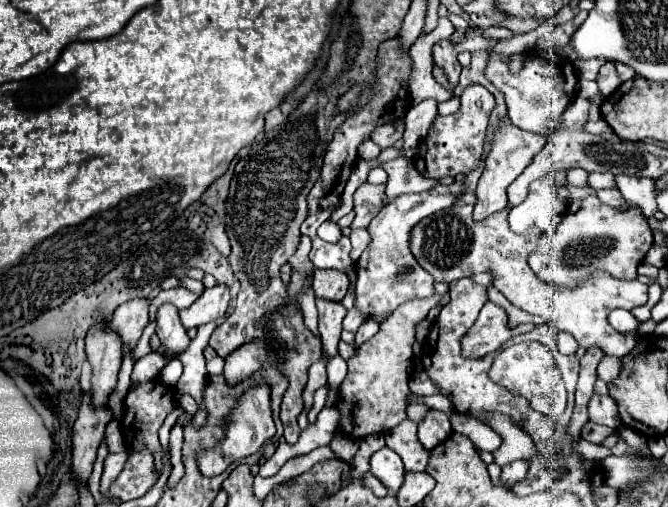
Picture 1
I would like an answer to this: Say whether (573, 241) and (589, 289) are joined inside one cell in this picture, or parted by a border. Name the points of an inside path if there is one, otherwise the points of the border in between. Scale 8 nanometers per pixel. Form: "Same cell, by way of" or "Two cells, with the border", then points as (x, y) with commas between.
Two cells, with the border (567, 285), (569, 287), (579, 285), (579, 283), (587, 280), (587, 277), (590, 277), (590, 274), (595, 272), (595, 269), (601, 269), (604, 272)

